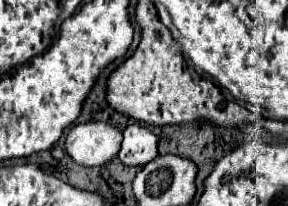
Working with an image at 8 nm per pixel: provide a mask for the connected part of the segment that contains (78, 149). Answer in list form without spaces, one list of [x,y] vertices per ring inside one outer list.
[[[78,123],[66,137],[68,155],[84,167],[100,167],[112,161],[122,143],[122,131],[110,123]]]

